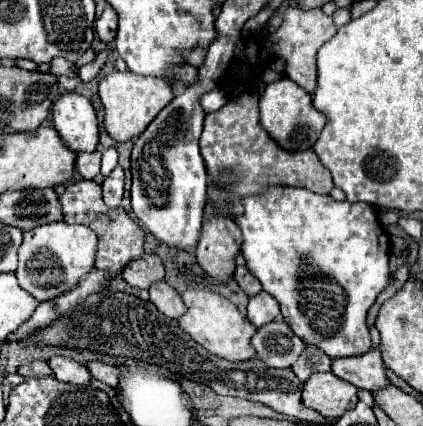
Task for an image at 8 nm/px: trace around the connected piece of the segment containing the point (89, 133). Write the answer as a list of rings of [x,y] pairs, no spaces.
[[[64,93],[52,105],[54,129],[64,145],[74,153],[92,153],[98,147],[96,111],[84,95]]]

